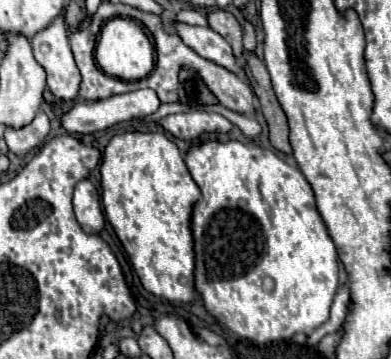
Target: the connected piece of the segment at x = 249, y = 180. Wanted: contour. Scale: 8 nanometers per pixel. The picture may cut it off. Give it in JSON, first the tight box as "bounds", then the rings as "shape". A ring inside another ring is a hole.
{"bounds":[185,141,339,343],"shape":[[[205,141],[199,147],[191,147],[189,153],[185,155],[185,163],[187,169],[193,177],[193,181],[199,185],[201,189],[201,199],[197,201],[195,209],[193,209],[193,239],[195,239],[195,287],[197,293],[201,295],[201,301],[205,303],[207,311],[217,317],[229,331],[255,341],[255,343],[263,343],[263,341],[275,341],[277,337],[273,335],[295,335],[295,333],[309,334],[324,323],[330,315],[331,303],[333,297],[337,293],[339,287],[339,265],[337,265],[337,249],[335,243],[331,241],[327,227],[315,207],[315,195],[311,185],[307,183],[307,179],[303,177],[301,169],[295,165],[285,163],[277,153],[269,151],[269,149],[261,149],[254,144],[243,144],[239,141],[227,141],[227,143],[219,143],[219,141]]]}

